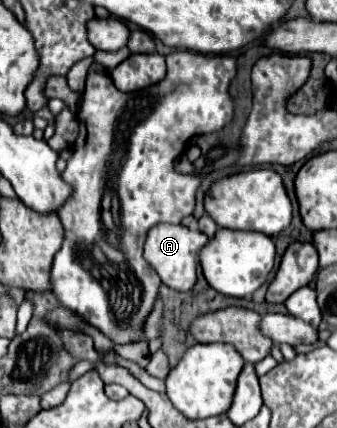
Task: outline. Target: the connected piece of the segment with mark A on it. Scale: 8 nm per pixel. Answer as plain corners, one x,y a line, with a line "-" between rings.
156,225
150,229
146,237
144,257
154,267
158,277
164,285
168,285
174,291
190,291
196,283
196,265
198,265
198,253
208,243
208,237
200,231
190,231
184,225

